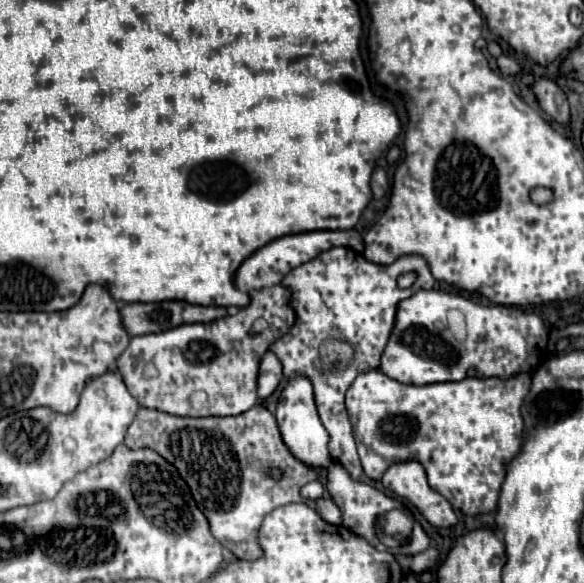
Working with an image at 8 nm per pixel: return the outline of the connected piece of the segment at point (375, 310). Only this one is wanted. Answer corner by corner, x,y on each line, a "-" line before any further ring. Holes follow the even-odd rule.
331,248
291,270
291,274
283,278
283,284
293,290
291,304
297,312
297,320
289,334
271,346
271,352
281,360
287,380
295,374
303,374
313,382
313,388
317,390
317,410
329,432
331,458
357,482
361,480
363,468
345,408
345,394
361,372
377,370
381,366
381,354
395,328
399,302
411,298
421,288
431,290
435,278
423,256
401,256
391,266
381,266
369,262
351,248
-
409,270
419,274
417,282
407,290
397,288
395,278
-
327,350
335,350
335,354
327,354

